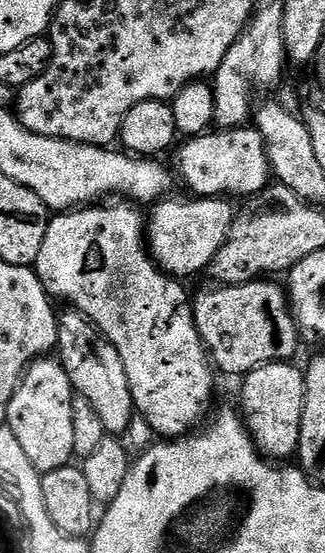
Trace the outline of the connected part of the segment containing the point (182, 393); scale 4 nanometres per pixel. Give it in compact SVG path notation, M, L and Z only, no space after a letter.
M110 201L105 205L91 205L55 214L48 225L48 233L44 233L44 245L40 245L40 257L36 257L33 268L38 272L44 289L51 297L55 300L63 299L66 305L69 305L73 310L84 313L84 317L91 319L104 333L104 337L108 341L112 341L112 345L116 345L116 353L120 353L120 361L124 361L124 373L128 373L128 385L132 389L137 414L146 419L148 425L152 425L155 436L166 441L173 441L191 434L211 414L210 406L214 403L214 375L216 376L216 368L210 358L210 352L206 350L206 346L202 343L198 326L194 320L194 305L191 292L186 292L178 284L181 282L175 276L158 270L158 265L154 262L148 250L148 235L144 230L144 215L141 215L137 210L141 211L133 202Z

